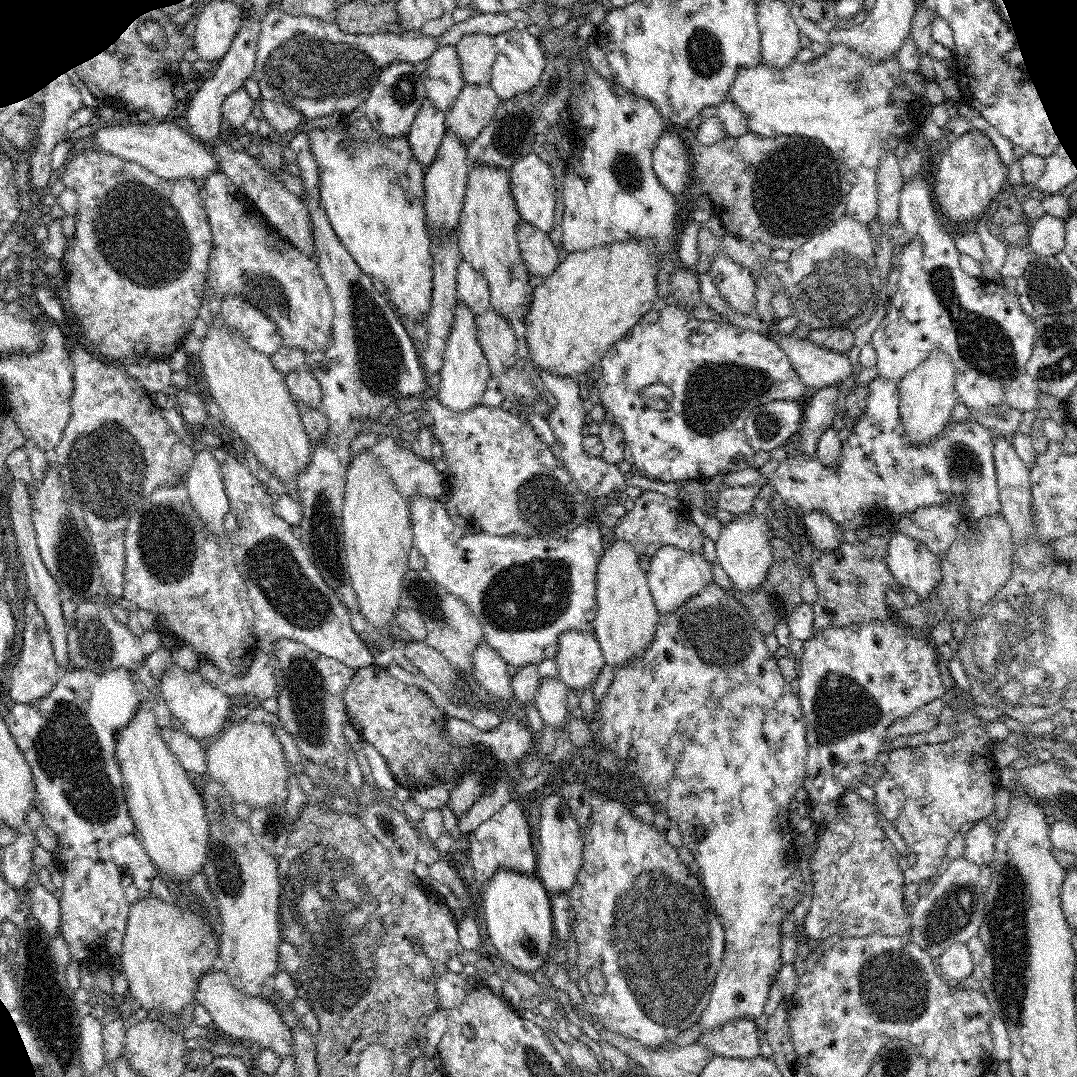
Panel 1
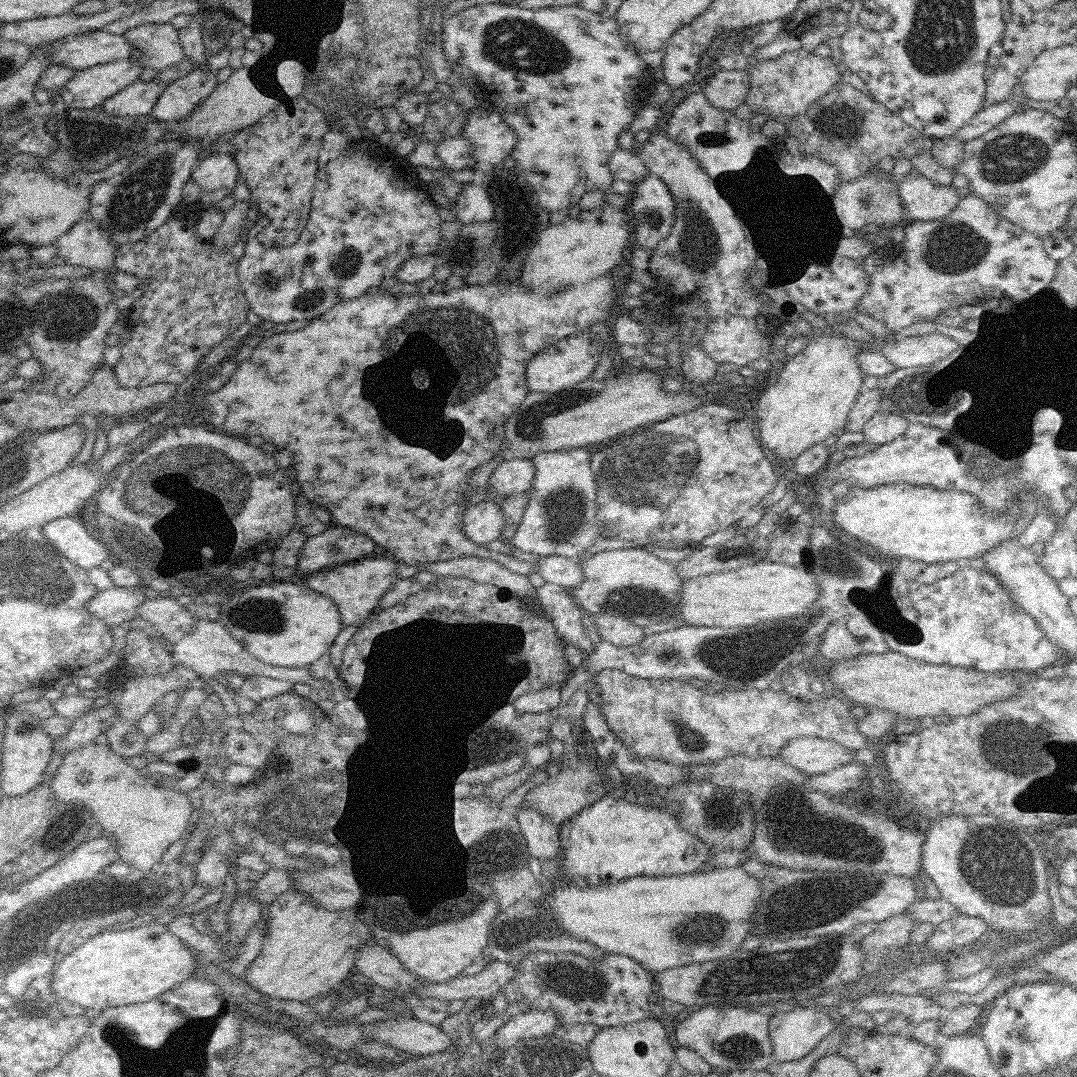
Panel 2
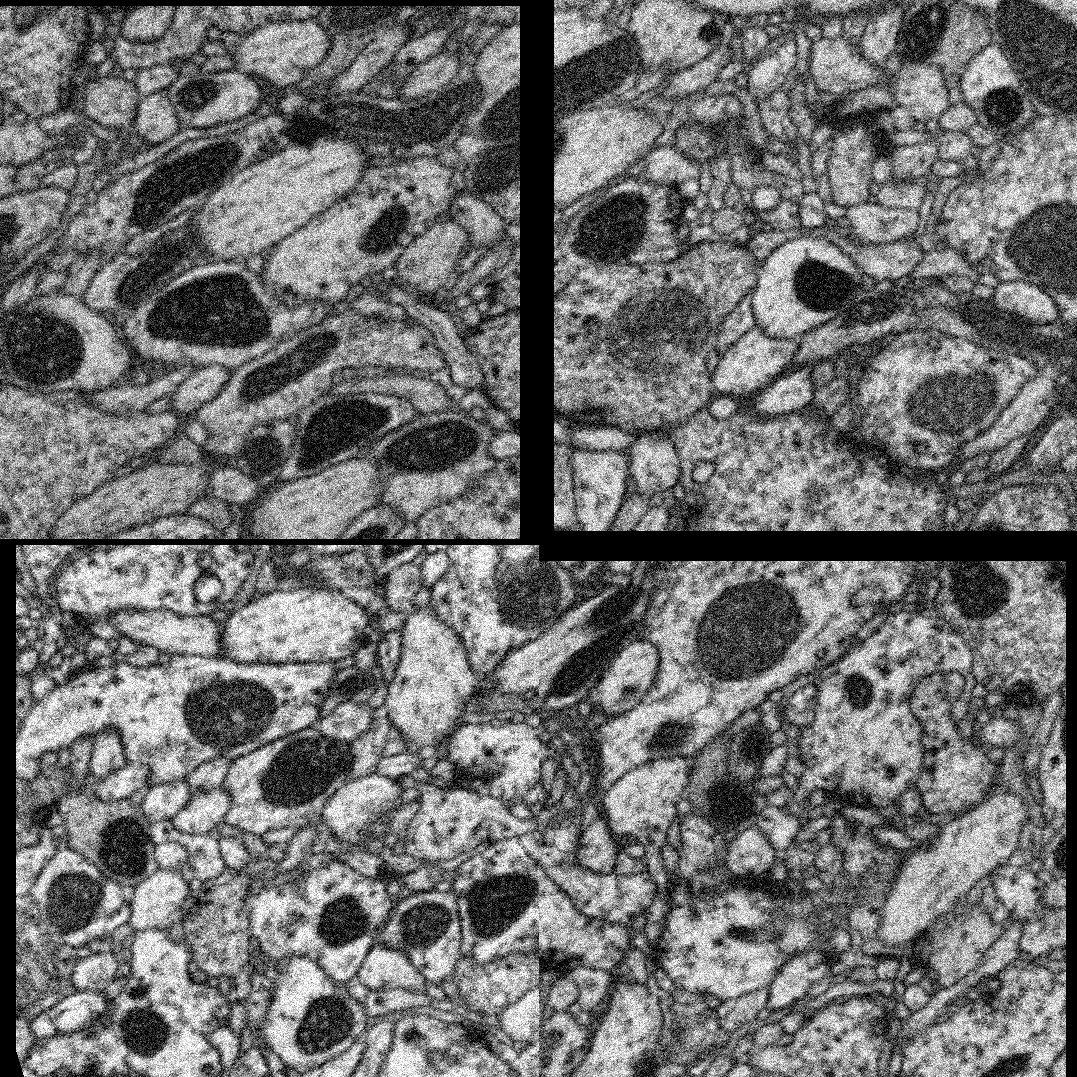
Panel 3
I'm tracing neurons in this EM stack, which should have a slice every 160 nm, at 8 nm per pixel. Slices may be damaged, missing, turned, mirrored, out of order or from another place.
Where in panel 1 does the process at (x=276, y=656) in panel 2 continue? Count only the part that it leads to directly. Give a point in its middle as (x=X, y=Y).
(x=519, y=922)

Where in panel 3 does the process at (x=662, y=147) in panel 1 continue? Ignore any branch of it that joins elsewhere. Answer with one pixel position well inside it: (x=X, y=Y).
(x=381, y=968)

